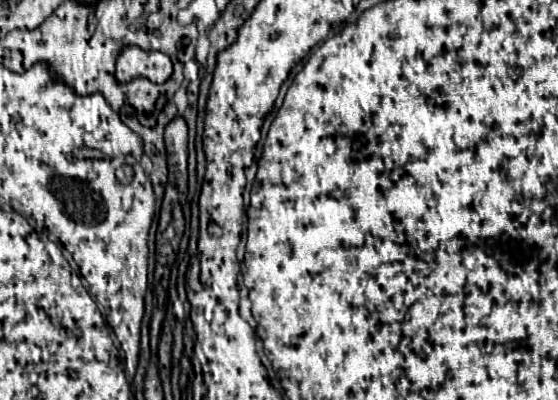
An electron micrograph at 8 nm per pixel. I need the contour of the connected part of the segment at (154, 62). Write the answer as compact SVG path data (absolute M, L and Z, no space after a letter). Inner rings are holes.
M125 47L116 61L120 74L115 71L117 83L129 83L143 76L156 84L162 84L173 73L173 63L161 51L143 51L139 47Z

